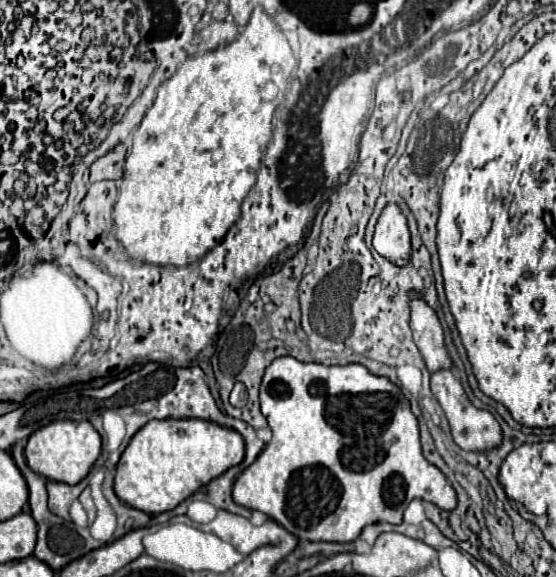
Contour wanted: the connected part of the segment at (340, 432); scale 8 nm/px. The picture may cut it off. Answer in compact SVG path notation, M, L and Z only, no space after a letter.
M293 357L275 359L265 369L265 377L263 377L263 383L261 383L261 413L269 421L269 427L273 431L273 439L265 445L261 455L255 459L255 463L249 465L237 477L235 485L233 485L233 501L237 505L243 505L243 507L251 509L251 511L265 513L267 517L271 517L273 521L283 525L297 539L329 541L329 543L353 543L361 535L363 527L373 525L373 523L381 523L381 521L391 523L391 525L403 523L403 511L413 499L423 499L423 501L429 501L429 503L437 505L443 511L453 511L457 507L457 495L455 495L451 483L447 481L447 477L423 457L421 443L419 443L417 419L409 409L409 401L405 399L403 393L399 395L399 391L401 389L397 385L393 385L389 379L371 375L363 365L353 363L353 365L343 365L343 367L327 367L327 365L319 365L319 363L301 363Z

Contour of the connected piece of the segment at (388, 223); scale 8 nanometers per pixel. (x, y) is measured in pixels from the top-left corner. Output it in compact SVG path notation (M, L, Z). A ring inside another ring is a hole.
M387 203L375 223L373 249L397 267L411 261L411 233L407 217L397 203Z

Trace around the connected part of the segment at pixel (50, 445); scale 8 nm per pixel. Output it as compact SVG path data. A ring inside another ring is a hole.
M53 421L47 427L37 429L25 447L25 457L29 467L43 475L49 481L59 481L67 485L77 485L81 479L87 477L89 469L101 455L101 437L93 429L89 421Z

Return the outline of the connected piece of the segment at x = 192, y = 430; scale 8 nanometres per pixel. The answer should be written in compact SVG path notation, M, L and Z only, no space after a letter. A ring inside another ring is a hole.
M153 419L133 435L123 451L117 463L113 489L129 507L159 515L175 509L209 481L239 465L243 457L243 439L233 429L203 419Z

